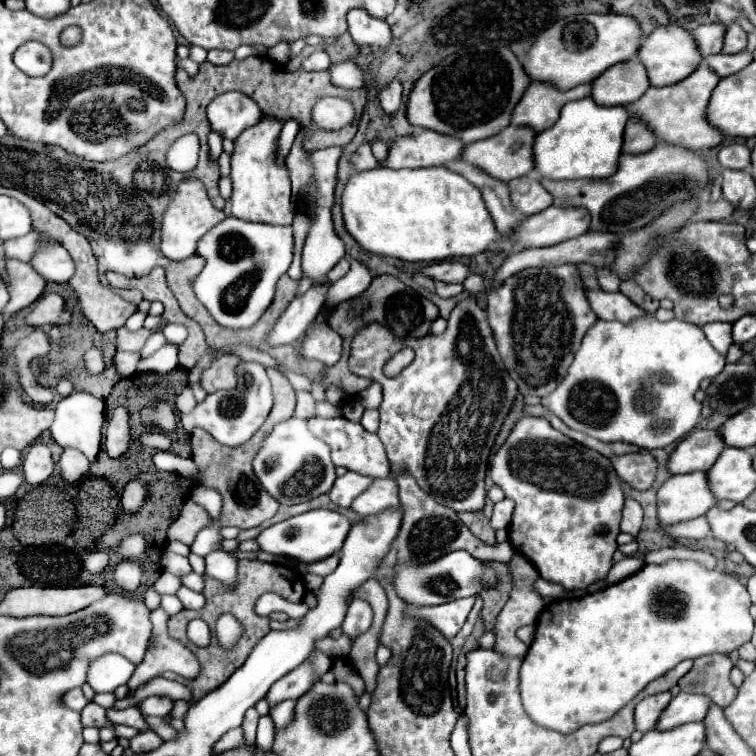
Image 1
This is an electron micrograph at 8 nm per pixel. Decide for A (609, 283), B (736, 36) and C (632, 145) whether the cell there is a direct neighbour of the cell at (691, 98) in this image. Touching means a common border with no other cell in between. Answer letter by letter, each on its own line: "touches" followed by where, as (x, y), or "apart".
A: apart
B: apart
C: touches (645, 125)

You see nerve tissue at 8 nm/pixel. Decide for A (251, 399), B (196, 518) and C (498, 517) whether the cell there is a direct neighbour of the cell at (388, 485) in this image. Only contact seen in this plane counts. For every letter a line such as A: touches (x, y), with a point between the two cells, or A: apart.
A: apart
B: apart
C: apart

